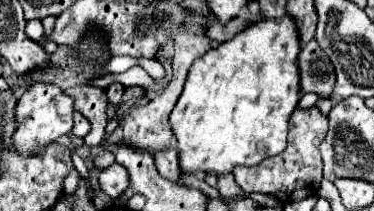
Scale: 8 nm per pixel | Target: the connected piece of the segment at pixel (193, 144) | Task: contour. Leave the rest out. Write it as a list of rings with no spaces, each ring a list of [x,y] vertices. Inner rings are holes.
[[[262,18],[246,26],[232,40],[210,48],[190,66],[184,92],[170,114],[170,124],[178,142],[178,156],[182,174],[224,174],[232,166],[254,166],[268,156],[276,156],[286,148],[288,122],[302,96],[300,90],[300,38],[296,38],[296,22],[284,18]]]

